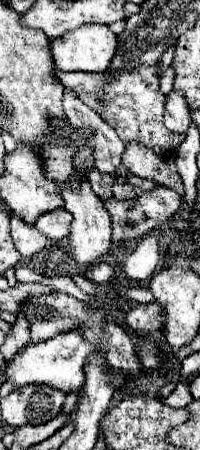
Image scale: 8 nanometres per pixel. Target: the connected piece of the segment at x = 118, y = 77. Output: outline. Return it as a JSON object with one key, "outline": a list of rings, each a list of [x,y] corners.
{"outline":[[[160,63],[156,67],[136,67],[136,71],[104,71],[104,73],[64,73],[56,71],[56,77],[66,89],[72,89],[92,111],[100,113],[100,117],[114,127],[124,143],[140,143],[154,151],[156,155],[176,155],[182,145],[182,135],[168,131],[164,127],[164,99],[160,91]]]}

